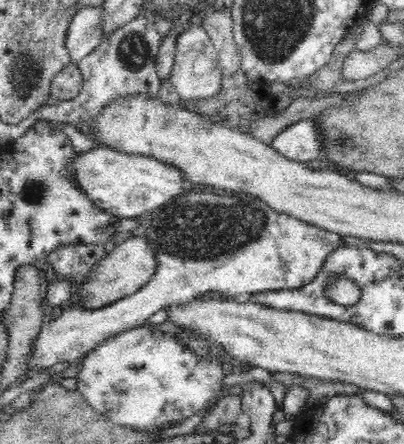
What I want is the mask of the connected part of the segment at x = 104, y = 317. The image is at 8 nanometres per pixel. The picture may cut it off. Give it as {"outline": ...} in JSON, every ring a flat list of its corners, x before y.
{"outline":[[193,189,185,194,180,194,173,201,166,202,164,206,153,211,151,215,151,225,147,229,147,240,153,246,154,255,157,256,158,266,157,273,153,275,149,283,142,286,137,293,129,294,123,299,114,301,111,305,105,305,104,308,99,309,77,309,76,307,65,307,59,312,59,319,55,321,51,320,51,323,47,325,43,324,39,337,33,346,32,356,30,357,30,369,33,367,39,367,44,369,55,365,55,363,78,363,88,352,95,349,102,342,107,341,110,337,118,333,123,333,125,330,135,329,138,326,148,323,149,317,155,315,160,309,166,309,168,306,181,305,181,303,190,302,193,299,197,299,197,295,205,292,219,292,224,293,227,299,240,299,241,297,251,296,253,293,259,292,276,292,280,289,297,289,302,285,307,285,319,273,321,273,322,265,325,263,329,253,333,252,333,249,337,249,337,245,341,243,341,236,336,233,331,233,329,230,318,228,317,226,304,222,296,217,289,216,289,214,279,213,272,207,269,207,262,199,259,199,250,194,239,195,239,201,237,197,225,197,225,195,217,195,217,191,210,189]]}

